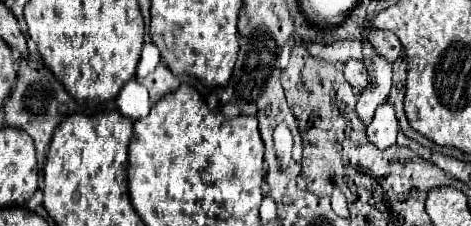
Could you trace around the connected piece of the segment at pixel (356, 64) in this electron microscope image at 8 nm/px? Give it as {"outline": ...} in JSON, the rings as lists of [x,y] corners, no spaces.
{"outline":[[[348,60],[344,64],[344,76],[356,92],[360,92],[368,84],[368,70],[360,60]]]}

